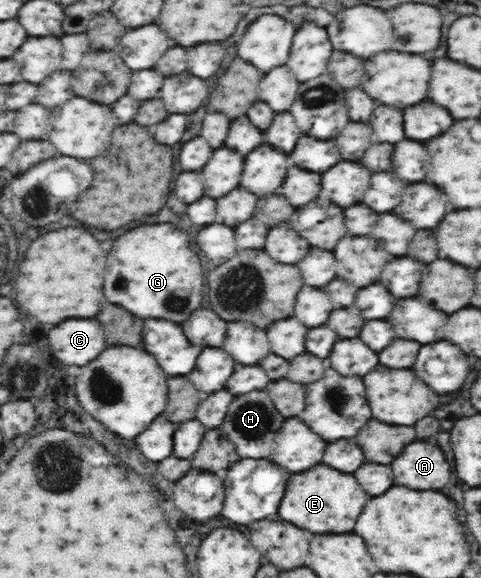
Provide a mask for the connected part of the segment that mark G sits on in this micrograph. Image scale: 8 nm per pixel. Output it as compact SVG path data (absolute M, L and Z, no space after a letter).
M171 223L161 225L143 225L133 231L127 231L125 235L117 237L109 257L107 257L107 271L105 271L105 297L111 303L117 303L131 311L137 317L149 319L169 319L169 321L185 321L199 305L203 297L203 267L195 251L191 249L189 235L181 229L177 229Z

